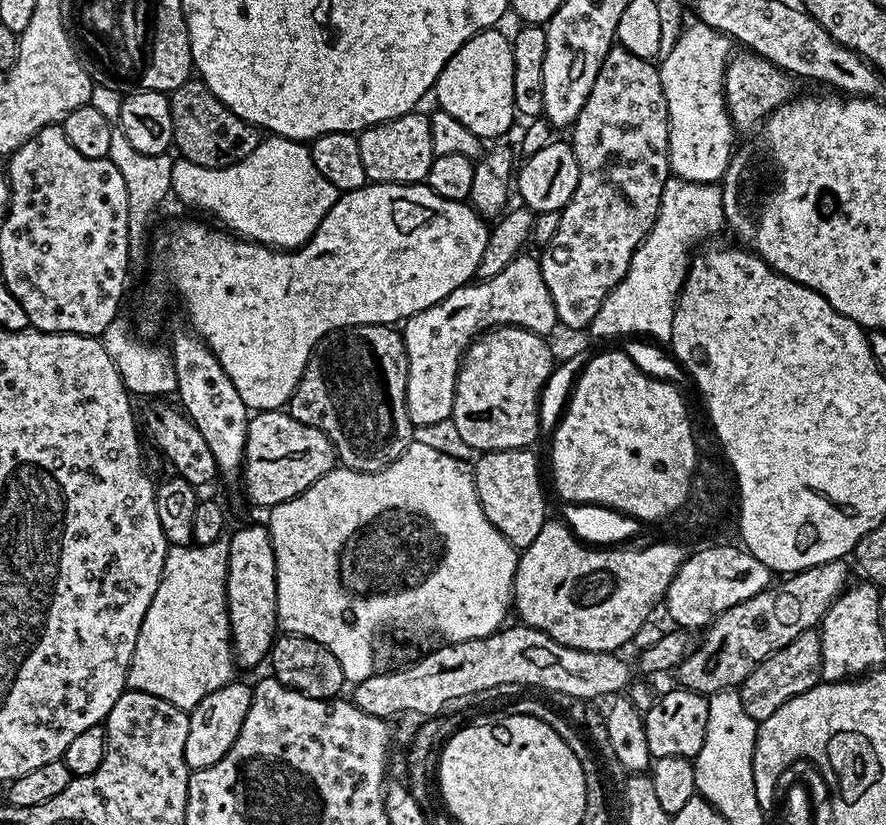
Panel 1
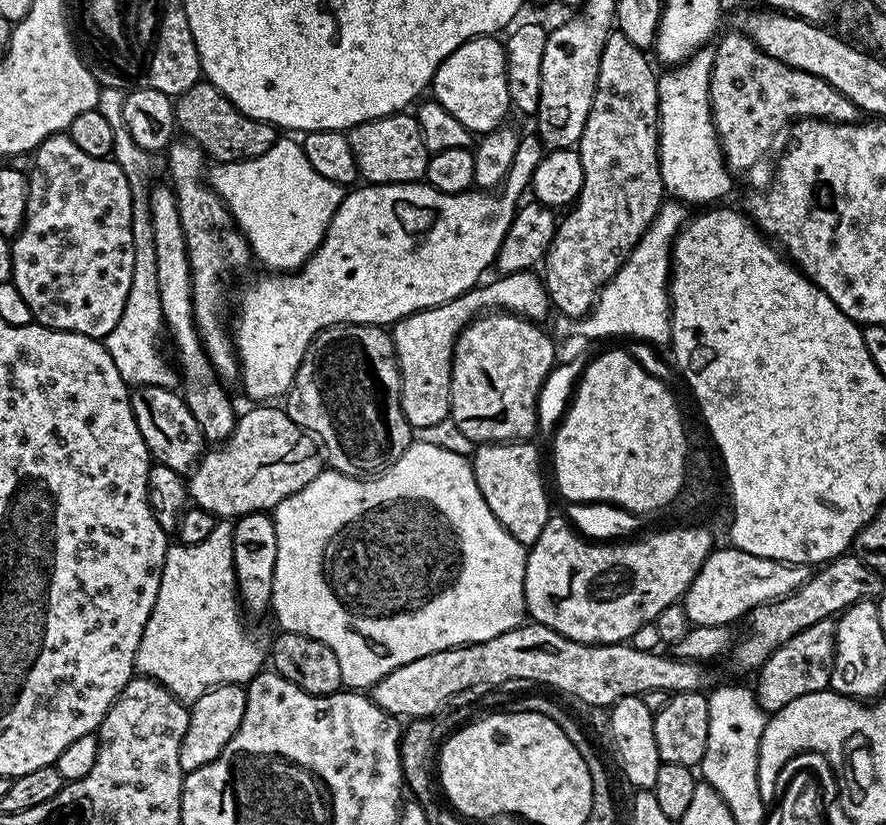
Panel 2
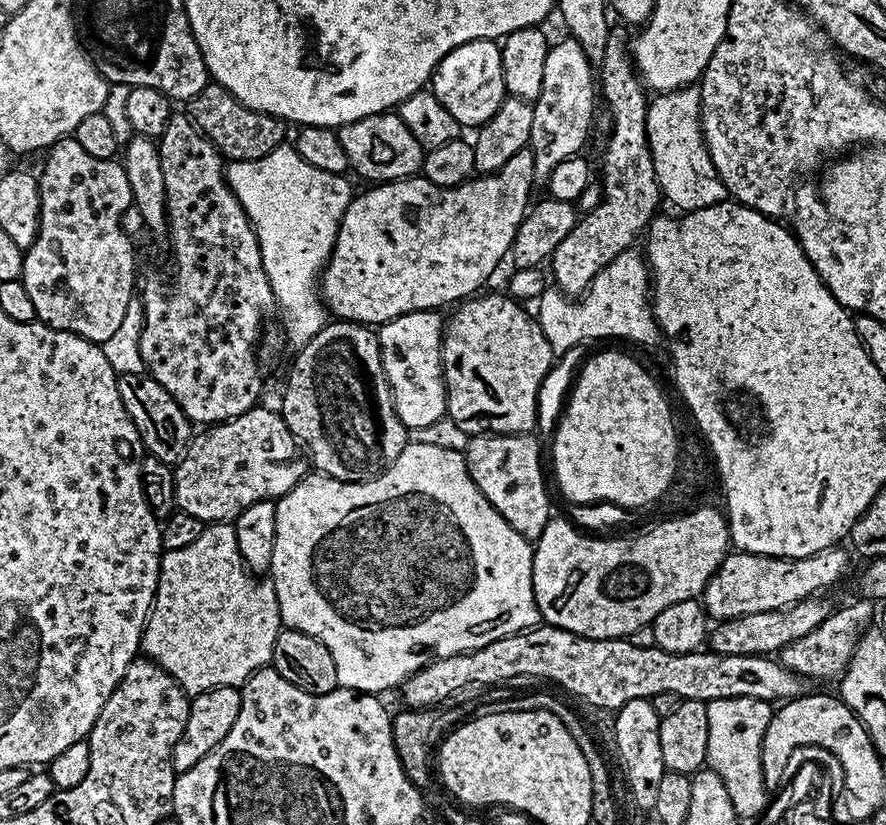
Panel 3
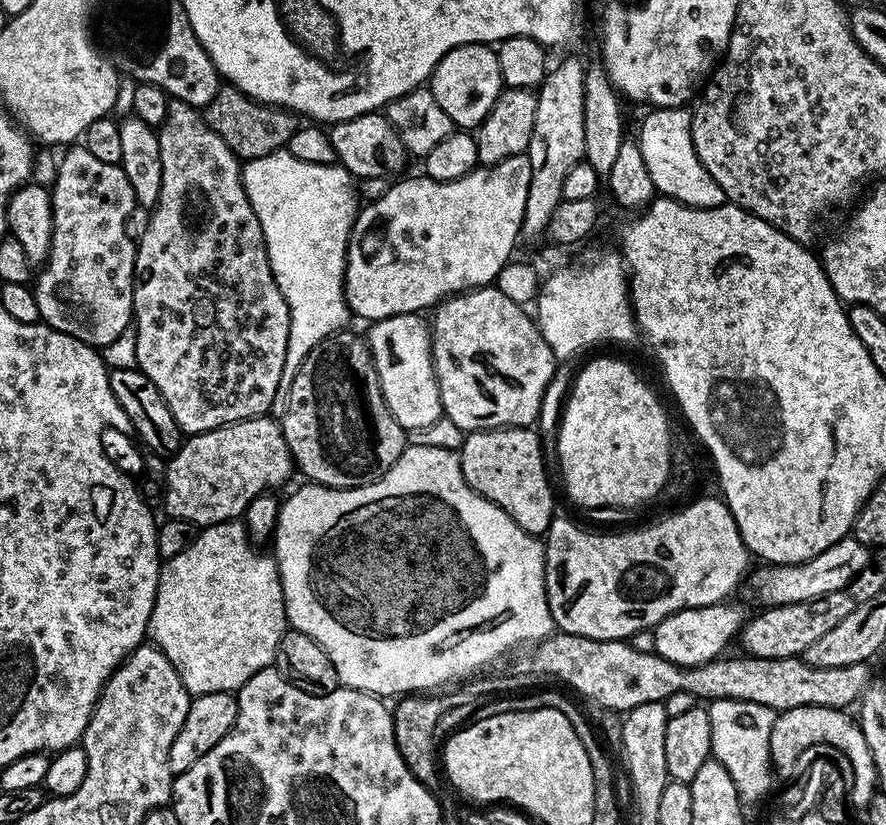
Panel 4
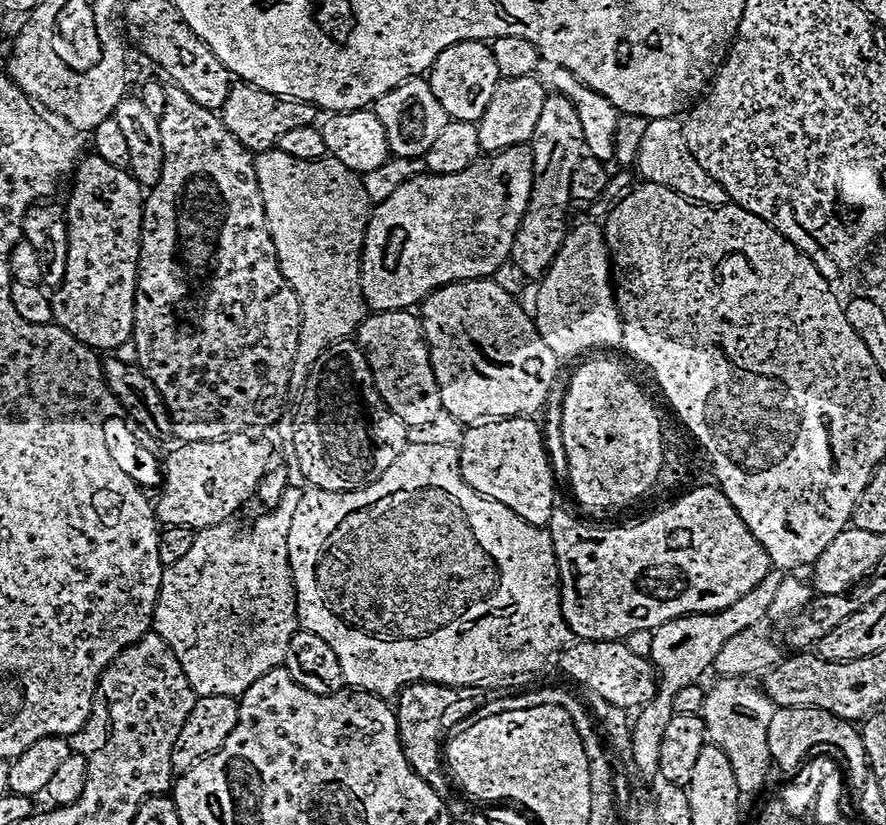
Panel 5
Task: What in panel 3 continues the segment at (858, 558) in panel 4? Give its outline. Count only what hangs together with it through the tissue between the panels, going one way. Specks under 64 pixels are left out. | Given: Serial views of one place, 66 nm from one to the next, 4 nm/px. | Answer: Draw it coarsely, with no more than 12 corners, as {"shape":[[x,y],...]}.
{"shape":[[843,547],[806,558],[733,551],[708,581],[713,621],[790,608],[848,572]]}

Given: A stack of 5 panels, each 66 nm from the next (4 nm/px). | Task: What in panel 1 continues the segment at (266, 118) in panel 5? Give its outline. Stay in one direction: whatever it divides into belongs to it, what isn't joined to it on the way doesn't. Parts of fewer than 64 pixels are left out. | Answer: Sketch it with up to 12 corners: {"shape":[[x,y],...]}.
{"shape":[[199,78],[168,96],[172,142],[207,168],[242,162],[261,129]]}

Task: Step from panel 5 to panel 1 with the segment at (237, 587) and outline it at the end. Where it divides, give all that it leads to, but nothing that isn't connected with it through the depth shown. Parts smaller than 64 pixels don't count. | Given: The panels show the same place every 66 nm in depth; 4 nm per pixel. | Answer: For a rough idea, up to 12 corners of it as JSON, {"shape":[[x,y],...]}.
{"shape":[[228,542],[169,547],[127,687],[191,710],[233,683]]}

